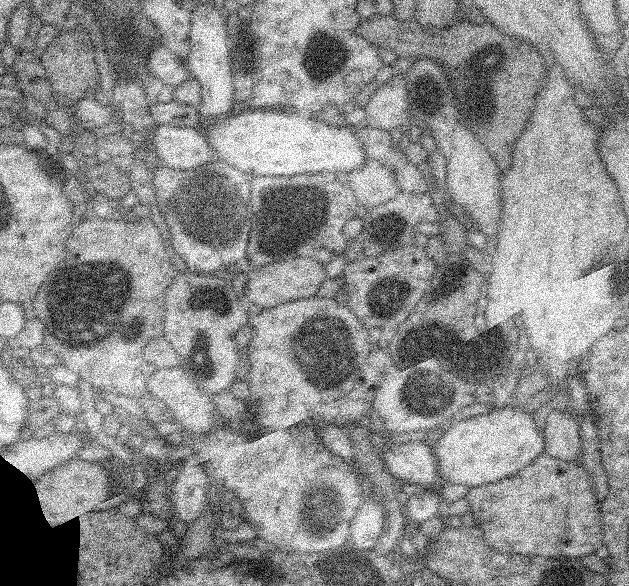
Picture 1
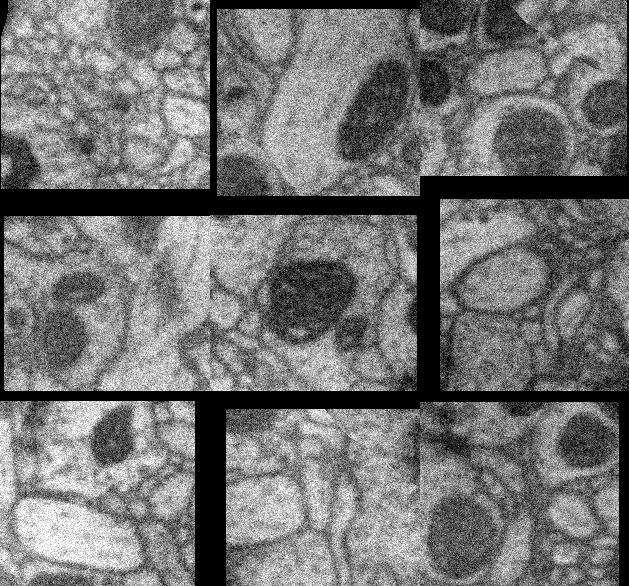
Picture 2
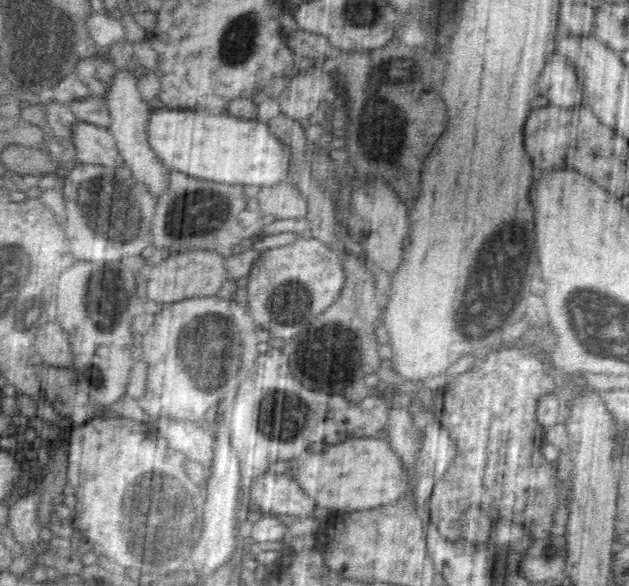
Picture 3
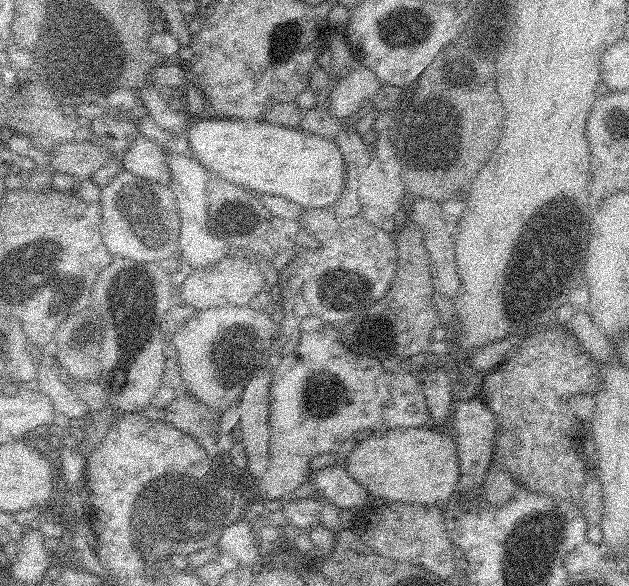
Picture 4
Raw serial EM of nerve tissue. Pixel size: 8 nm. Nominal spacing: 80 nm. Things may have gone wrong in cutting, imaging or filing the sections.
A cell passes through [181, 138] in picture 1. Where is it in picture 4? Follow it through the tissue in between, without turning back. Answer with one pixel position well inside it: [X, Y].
[142, 157]

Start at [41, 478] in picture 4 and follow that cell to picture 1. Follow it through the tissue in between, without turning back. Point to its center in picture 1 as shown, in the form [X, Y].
[75, 491]

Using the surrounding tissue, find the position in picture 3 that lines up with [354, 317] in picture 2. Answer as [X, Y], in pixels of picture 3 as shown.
[30, 300]

